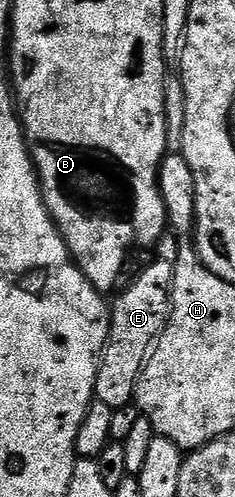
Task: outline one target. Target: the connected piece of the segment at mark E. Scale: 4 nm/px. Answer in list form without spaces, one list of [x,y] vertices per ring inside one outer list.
[[[165,234],[154,248],[156,260],[146,264],[141,269],[140,276],[117,297],[116,304],[111,304],[108,340],[100,358],[95,398],[101,399],[114,409],[127,407],[133,402],[140,372],[148,362],[154,344],[164,331],[169,315],[172,314],[172,278],[181,248],[181,244],[176,243],[175,238],[177,239],[175,234]]]

